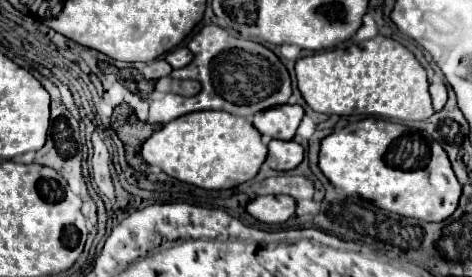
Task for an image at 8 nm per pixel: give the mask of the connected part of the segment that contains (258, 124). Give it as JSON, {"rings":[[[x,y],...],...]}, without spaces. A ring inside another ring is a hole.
{"rings":[[[277,105],[267,111],[261,111],[253,117],[255,129],[261,133],[261,139],[266,145],[272,139],[293,139],[299,123],[303,119],[303,109],[299,105]]]}

